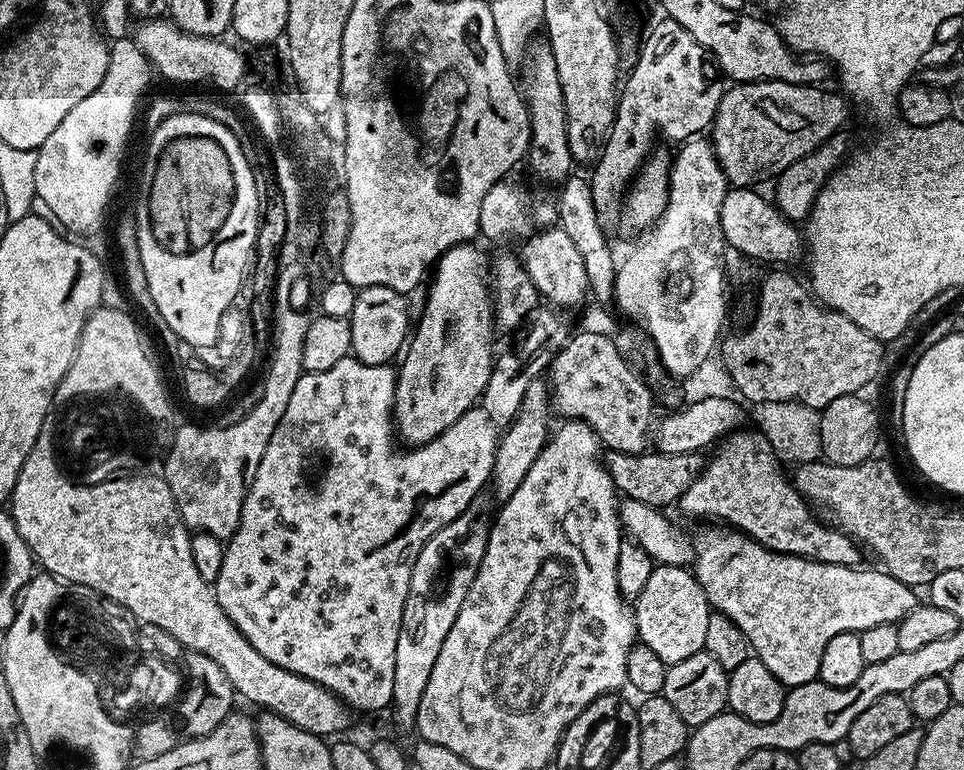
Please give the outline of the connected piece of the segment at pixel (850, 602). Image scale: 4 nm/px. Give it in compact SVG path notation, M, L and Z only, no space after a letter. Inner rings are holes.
M704 526L692 540L694 575L704 587L709 605L726 614L746 634L749 649L785 686L808 684L817 679L822 666L822 650L834 634L860 633L870 626L899 624L918 603L913 589L898 582L889 572L876 568L852 568L848 562L809 560L807 556L791 556L789 552L775 552L762 546L751 536L737 532L731 526Z

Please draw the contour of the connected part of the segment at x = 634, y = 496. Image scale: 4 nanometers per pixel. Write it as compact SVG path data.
M607 451L604 456L604 465L617 491L627 499L646 502L652 507L666 508L666 505L677 503L680 496L689 488L696 477L704 468L706 460L701 453L687 452L682 455L666 455L661 452L643 452L636 454L626 454L625 452Z

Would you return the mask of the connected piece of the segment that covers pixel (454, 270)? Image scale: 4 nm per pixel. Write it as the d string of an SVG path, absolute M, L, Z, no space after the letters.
M472 242L459 244L436 261L420 325L415 325L404 361L398 364L392 418L399 439L401 436L408 443L405 445L419 446L441 436L479 401L490 382L494 304L483 276L484 256L476 246Z

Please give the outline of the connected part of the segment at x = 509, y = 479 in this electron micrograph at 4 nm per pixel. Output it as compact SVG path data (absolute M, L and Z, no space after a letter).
M529 379L526 386L524 400L508 429L500 438L500 443L496 446L496 457L490 475L491 487L496 487L497 501L503 502L510 499L514 490L522 486L522 478L534 466L538 454L548 443L550 427L548 428L548 416L550 417L550 388L543 379Z

